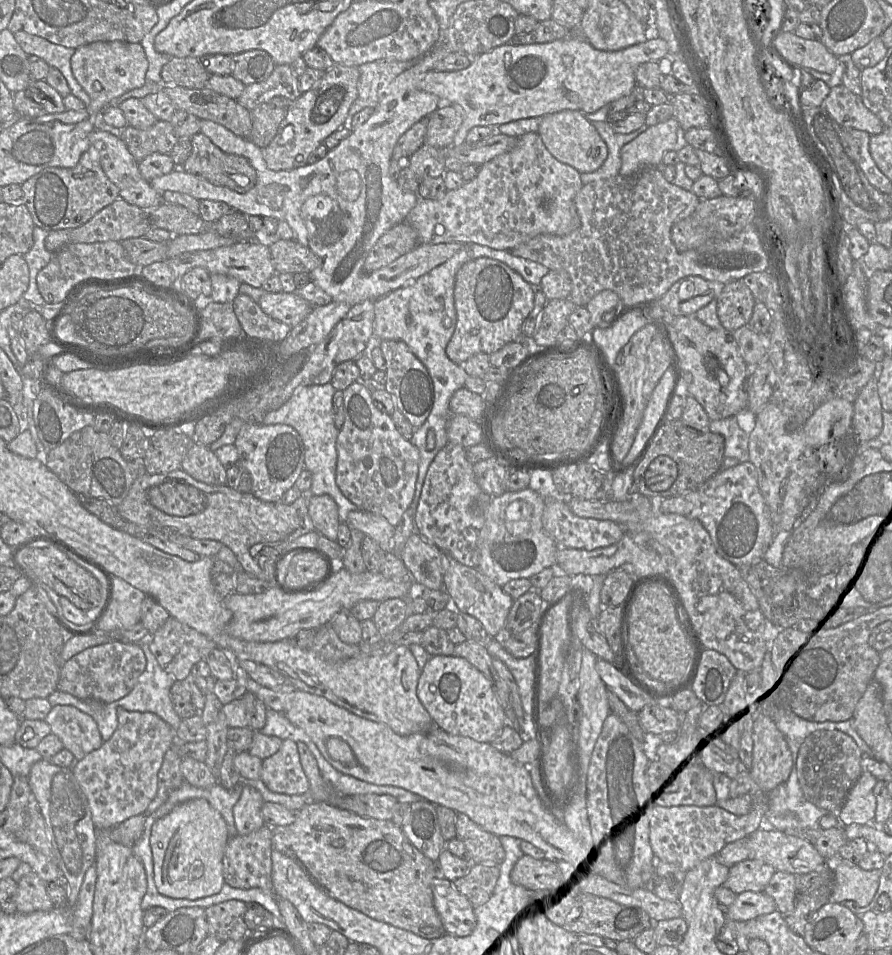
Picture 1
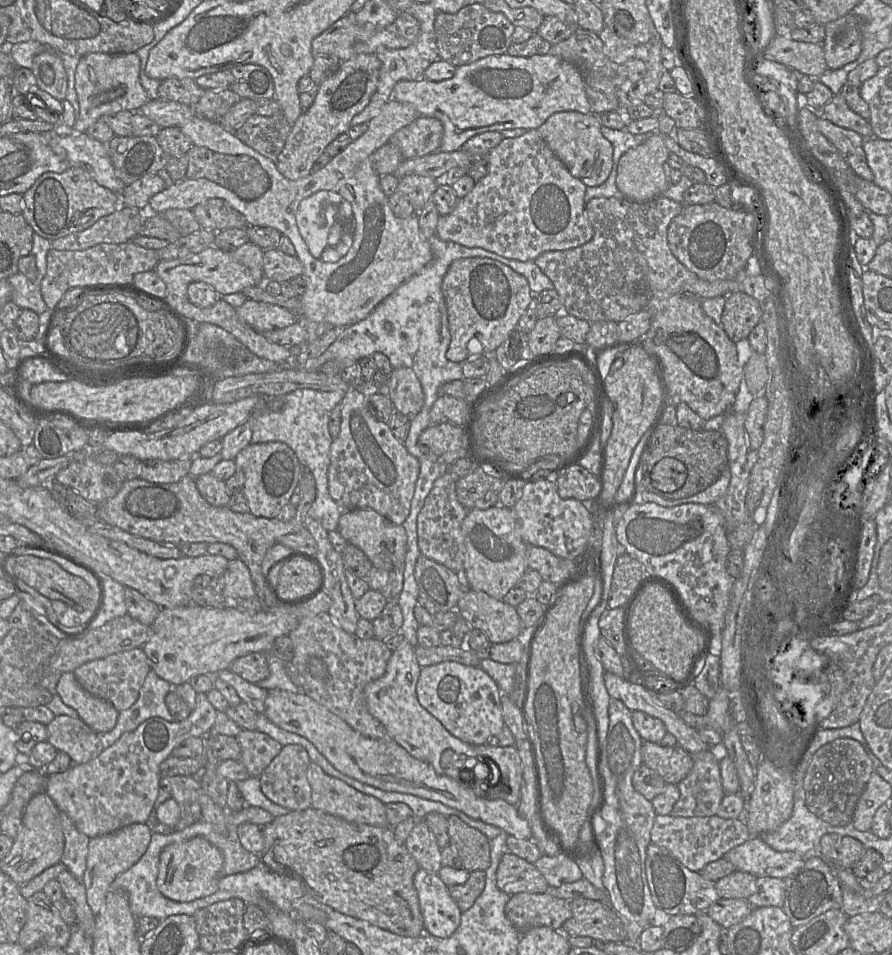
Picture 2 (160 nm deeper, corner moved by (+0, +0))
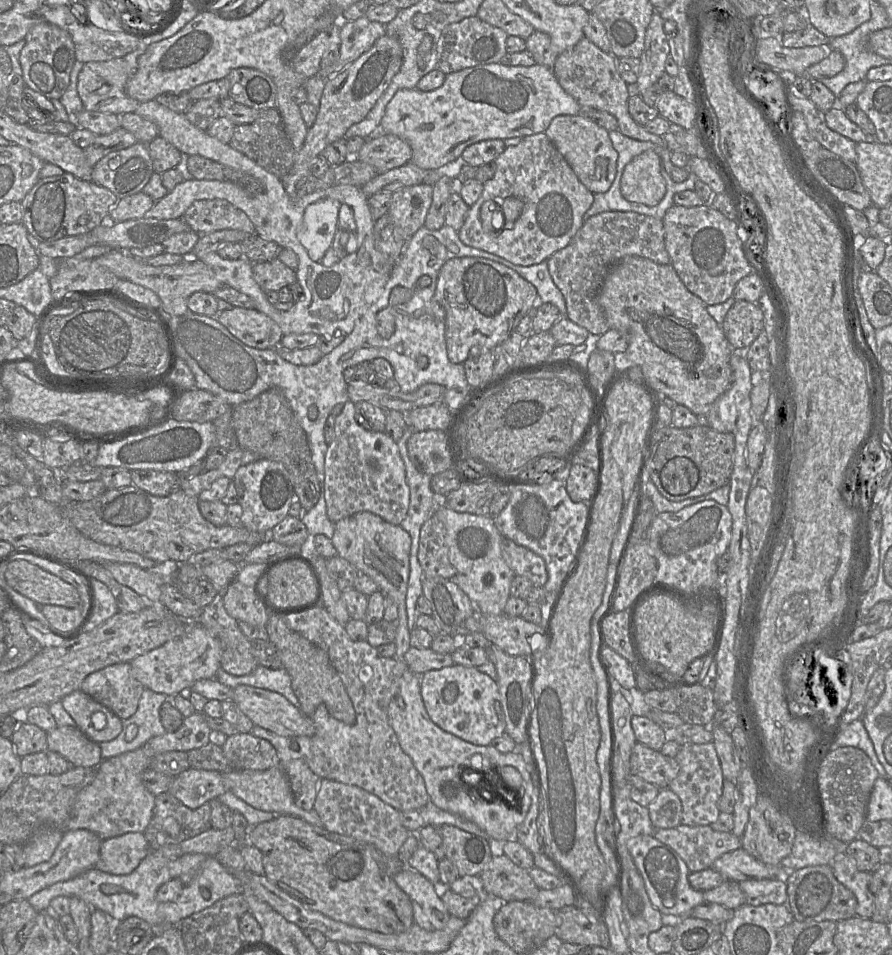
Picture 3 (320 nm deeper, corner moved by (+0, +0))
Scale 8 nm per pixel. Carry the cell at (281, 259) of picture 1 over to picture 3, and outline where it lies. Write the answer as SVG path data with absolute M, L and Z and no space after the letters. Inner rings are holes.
M279 258L253 264L253 277L264 291L279 291L297 282L296 271L286 266Z

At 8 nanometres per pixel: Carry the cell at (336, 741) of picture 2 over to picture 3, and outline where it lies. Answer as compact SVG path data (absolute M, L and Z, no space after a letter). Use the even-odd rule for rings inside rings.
M238 685L233 691L233 701L254 725L284 737L315 734L312 717L304 715L282 694L249 685Z

